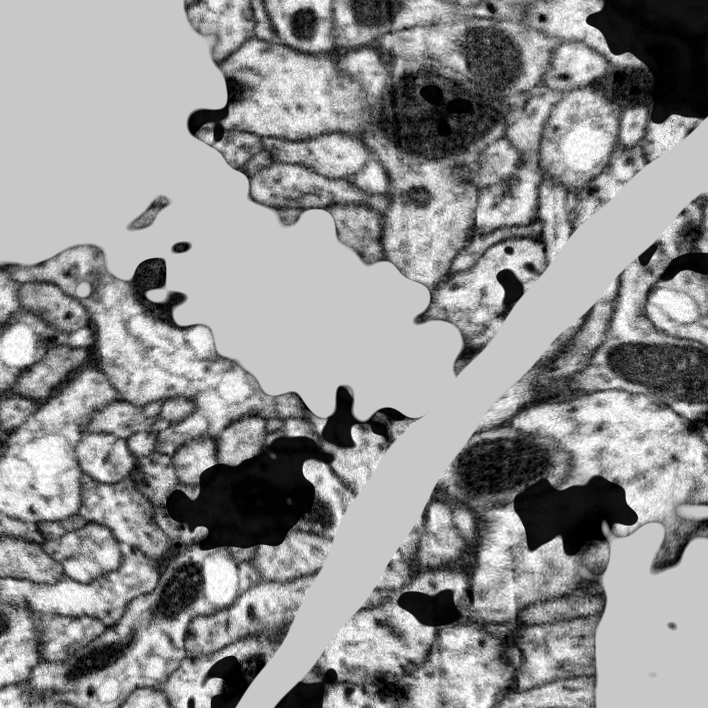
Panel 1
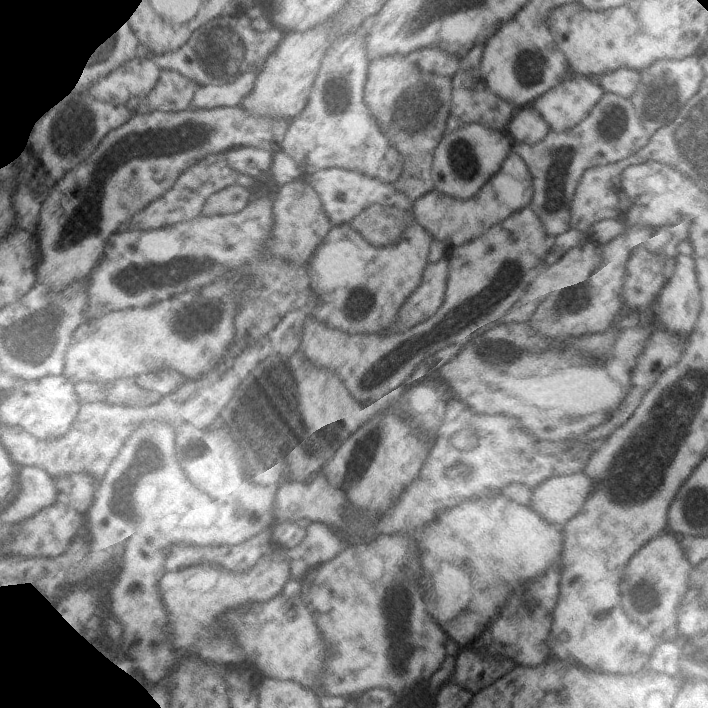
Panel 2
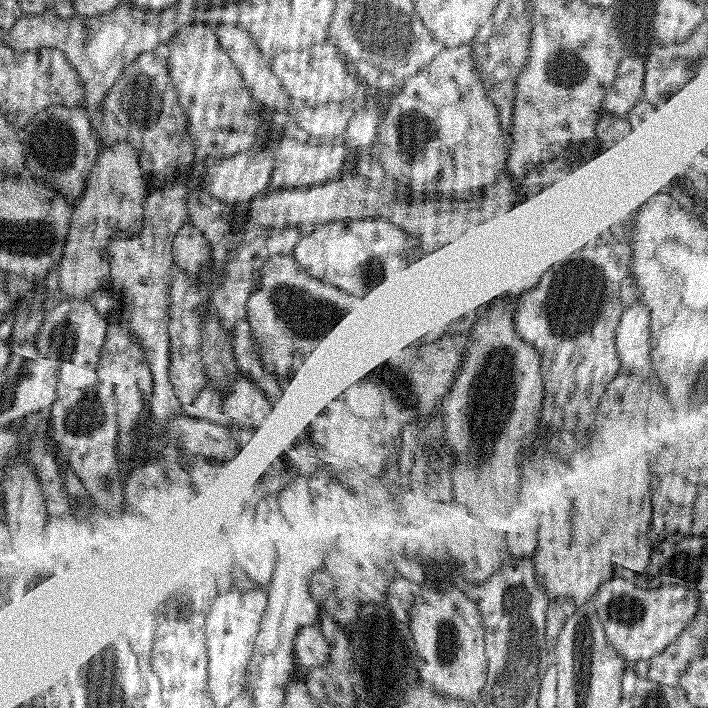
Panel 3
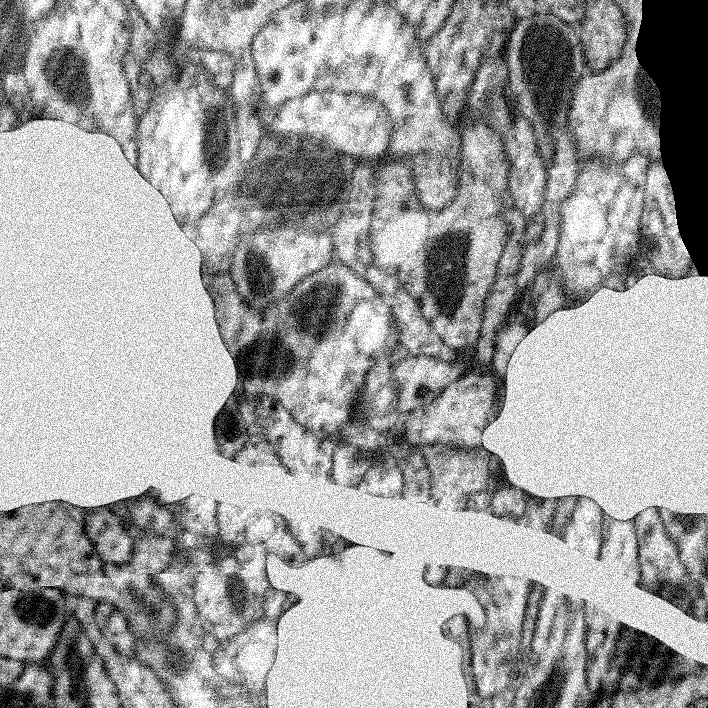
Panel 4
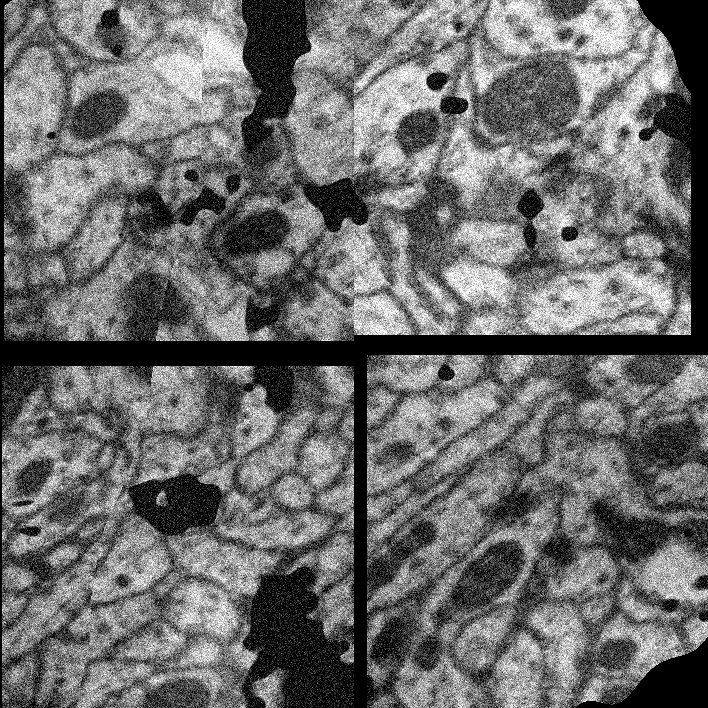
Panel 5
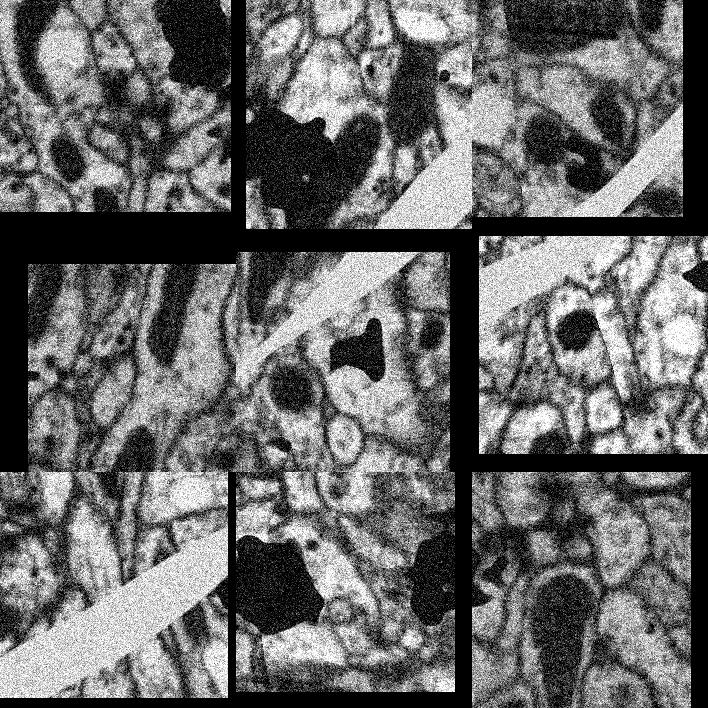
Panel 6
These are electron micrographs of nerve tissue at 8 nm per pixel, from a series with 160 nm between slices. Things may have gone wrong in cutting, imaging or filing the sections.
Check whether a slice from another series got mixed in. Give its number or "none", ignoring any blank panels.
none

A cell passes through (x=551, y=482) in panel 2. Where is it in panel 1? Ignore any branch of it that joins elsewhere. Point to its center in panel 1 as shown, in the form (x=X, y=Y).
(x=336, y=156)

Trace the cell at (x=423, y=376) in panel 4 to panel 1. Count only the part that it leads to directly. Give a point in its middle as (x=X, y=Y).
(x=239, y=443)

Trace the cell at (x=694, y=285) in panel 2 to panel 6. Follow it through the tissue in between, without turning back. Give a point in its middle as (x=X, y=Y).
(x=107, y=400)

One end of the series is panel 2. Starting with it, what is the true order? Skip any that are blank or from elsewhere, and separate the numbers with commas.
2, 6, 4, 3, 5, 1

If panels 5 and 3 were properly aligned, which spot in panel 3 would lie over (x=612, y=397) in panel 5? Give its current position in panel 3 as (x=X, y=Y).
(x=130, y=165)

